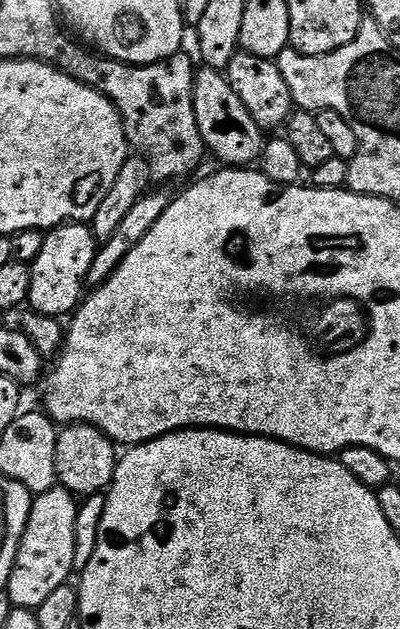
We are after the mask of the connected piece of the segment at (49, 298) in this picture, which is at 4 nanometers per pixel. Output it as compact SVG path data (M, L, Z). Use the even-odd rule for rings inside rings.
M69 222L65 226L57 226L47 234L45 244L41 244L41 256L37 256L35 261L30 263L31 267L31 287L29 288L29 306L38 314L44 314L50 318L62 319L63 314L70 315L79 309L79 303L85 297L85 287L87 286L87 273L95 259L97 243L95 234L91 231L90 225L82 222Z

